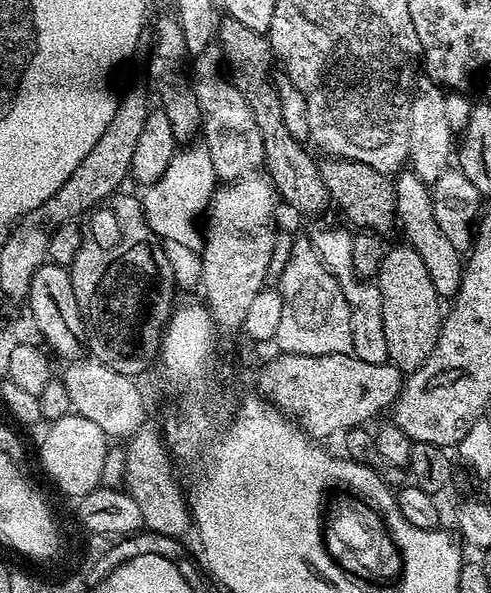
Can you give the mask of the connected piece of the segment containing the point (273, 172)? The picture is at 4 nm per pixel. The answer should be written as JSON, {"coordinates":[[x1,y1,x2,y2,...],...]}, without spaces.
{"coordinates":[[222,17,216,23,216,45,222,50,222,62,225,74,232,85,240,89,240,97,248,101,252,117,256,120,256,129,264,141,264,171,268,176,279,200,282,199,294,211,302,215,318,215,325,207,331,206,330,194,320,177,320,163,313,159,288,133,284,126,284,113,280,110,280,97,274,87,270,41,266,35,258,35,252,29,240,25,240,21]]}

